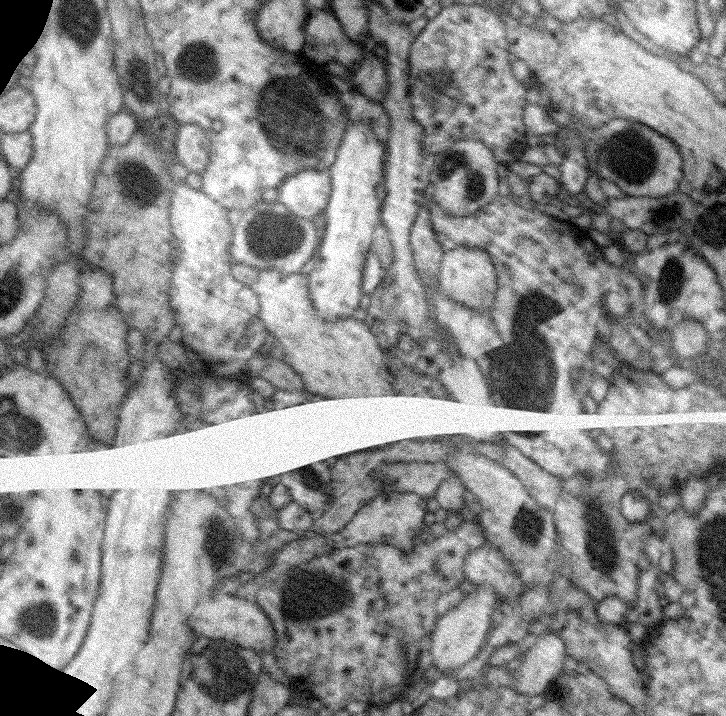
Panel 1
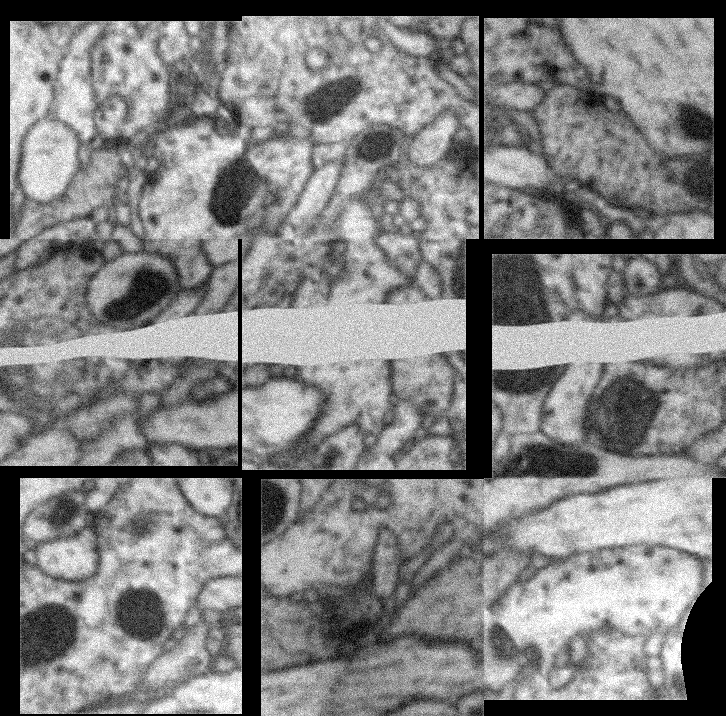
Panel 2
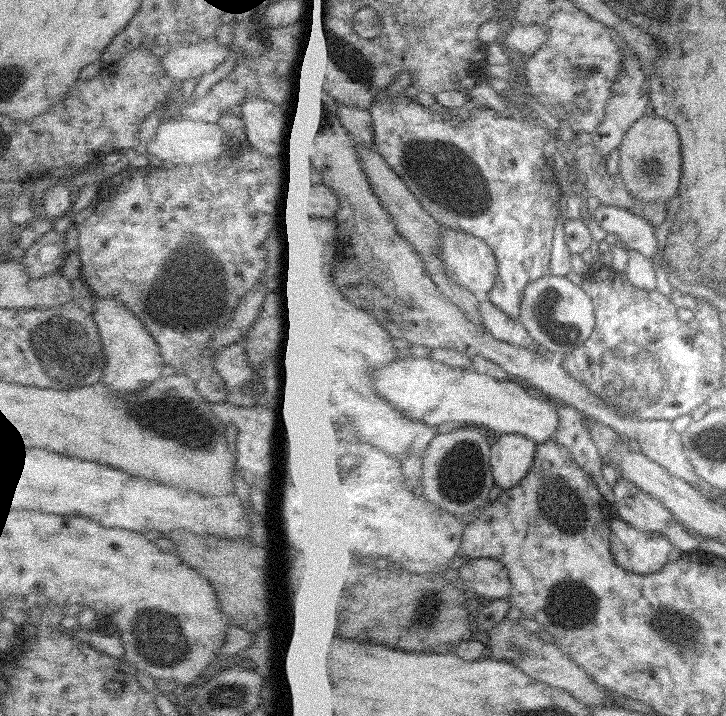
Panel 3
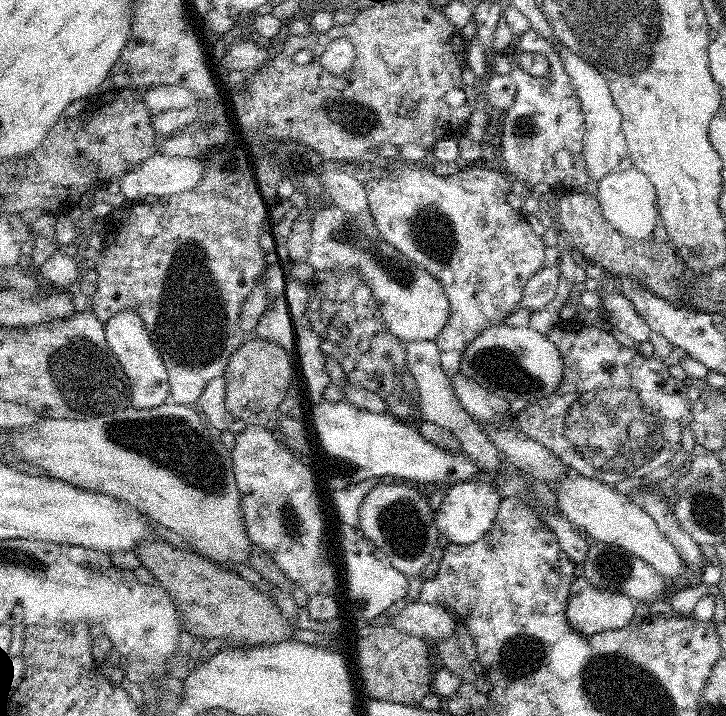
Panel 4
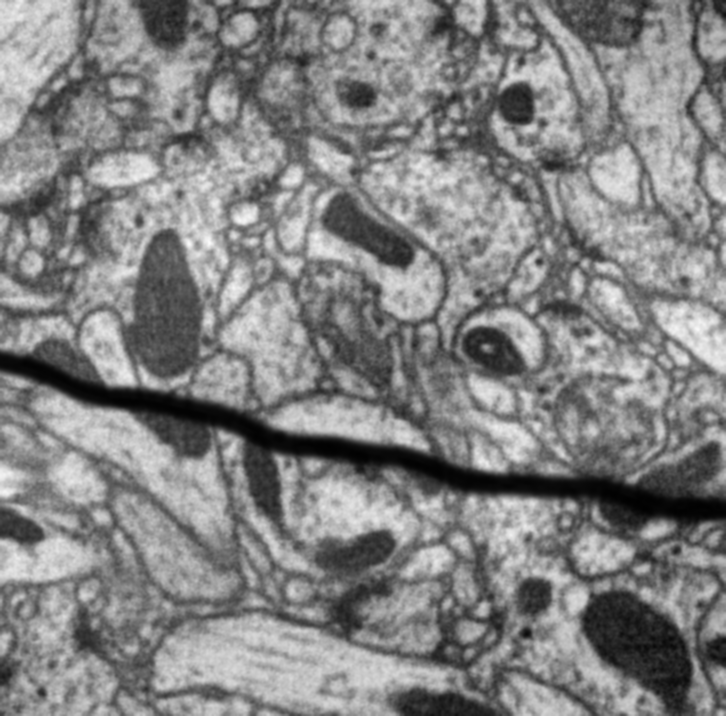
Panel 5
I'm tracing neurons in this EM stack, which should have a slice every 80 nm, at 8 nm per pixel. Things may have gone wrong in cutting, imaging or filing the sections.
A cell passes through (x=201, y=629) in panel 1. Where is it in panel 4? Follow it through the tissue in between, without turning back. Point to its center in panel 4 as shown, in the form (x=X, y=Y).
(x=128, y=335)

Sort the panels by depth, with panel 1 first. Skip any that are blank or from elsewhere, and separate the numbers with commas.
1, 3, 2, 4, 5

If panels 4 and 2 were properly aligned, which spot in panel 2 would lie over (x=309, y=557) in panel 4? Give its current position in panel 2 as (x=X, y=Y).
(x=395, y=544)

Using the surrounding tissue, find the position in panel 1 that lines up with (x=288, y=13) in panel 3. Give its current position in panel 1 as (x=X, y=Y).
(x=614, y=605)

